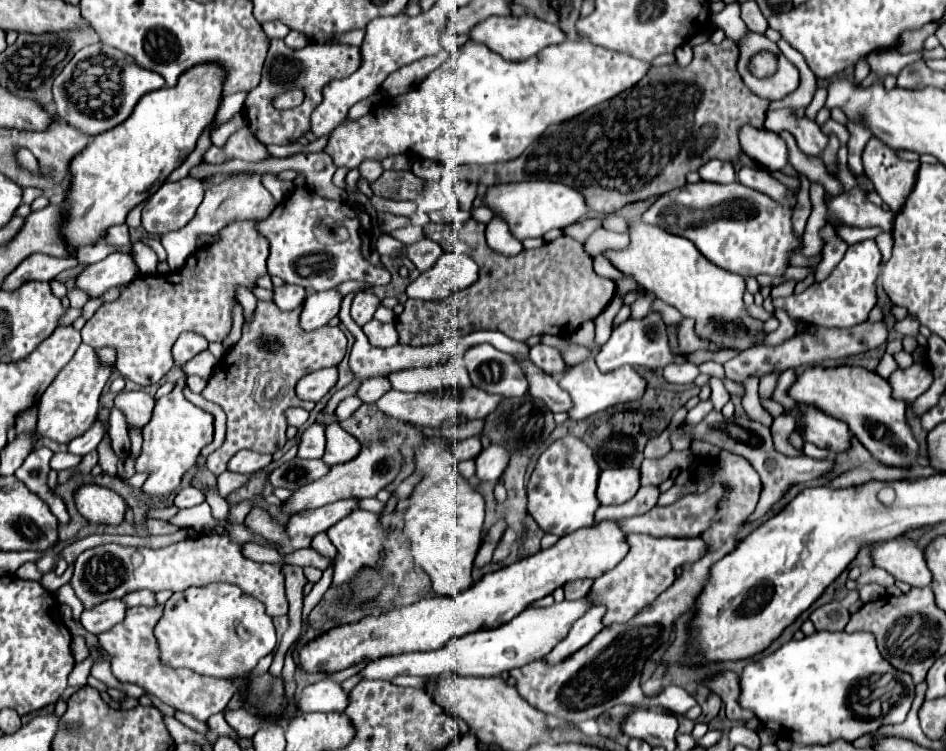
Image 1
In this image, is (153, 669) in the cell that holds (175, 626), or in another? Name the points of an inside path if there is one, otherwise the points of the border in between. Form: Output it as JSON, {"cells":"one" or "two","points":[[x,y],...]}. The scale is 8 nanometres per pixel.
{"cells":"two","points":[[164,605],[163,617],[154,629],[160,648],[160,661],[163,661],[164,667],[172,669],[188,668],[203,676],[212,676],[230,681]]}

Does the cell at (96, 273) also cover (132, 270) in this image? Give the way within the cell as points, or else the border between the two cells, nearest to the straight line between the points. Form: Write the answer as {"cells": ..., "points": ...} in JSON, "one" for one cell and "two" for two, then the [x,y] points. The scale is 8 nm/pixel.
{"cells":"one","points":[[98,268]]}

